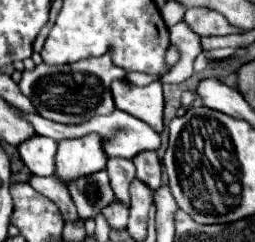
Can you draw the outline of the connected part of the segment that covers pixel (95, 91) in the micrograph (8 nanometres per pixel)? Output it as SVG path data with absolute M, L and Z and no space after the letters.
M99 56L85 58L75 64L39 64L33 70L23 70L23 80L19 82L19 88L35 104L37 112L43 118L61 124L79 124L95 114L107 114L111 112L111 108L115 108L109 86L115 78L125 78L125 74L127 72L115 66L109 56Z

